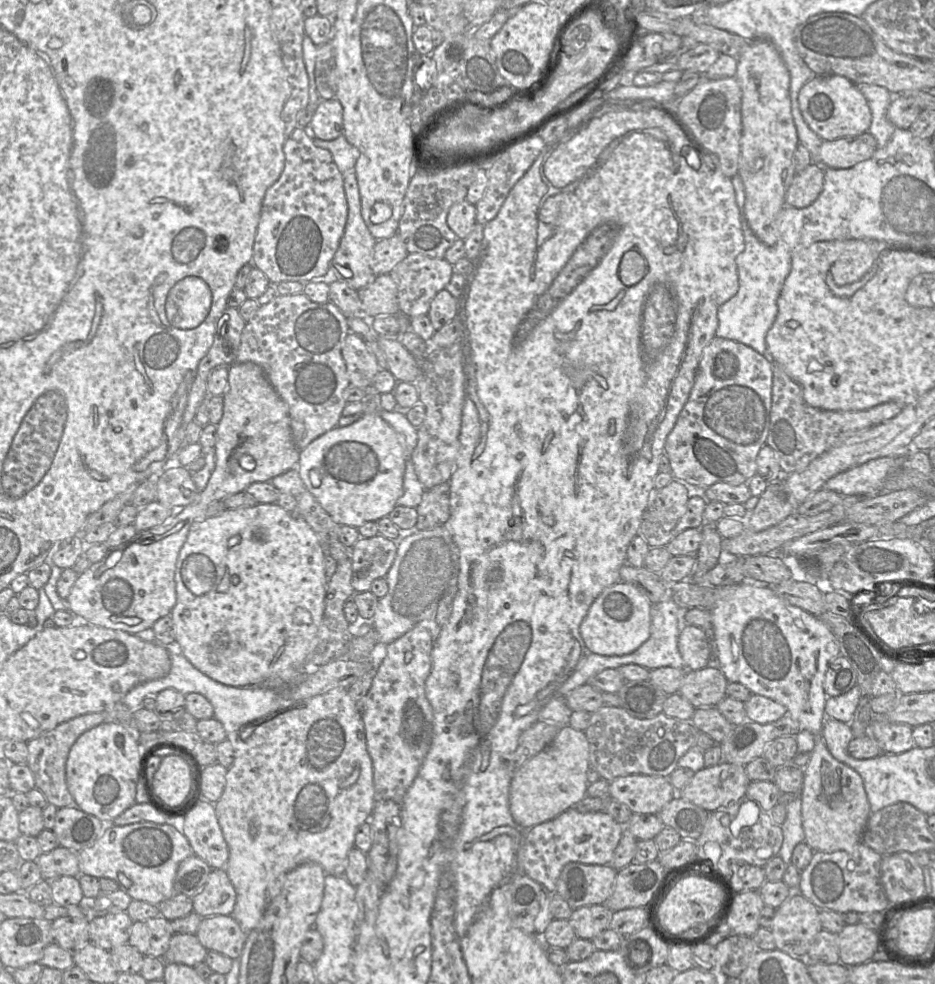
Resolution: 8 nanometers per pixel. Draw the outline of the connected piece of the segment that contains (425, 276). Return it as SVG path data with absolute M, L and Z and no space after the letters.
M408 253L389 274L397 287L398 314L413 318L419 315L427 315L432 299L449 283L453 274L453 265L444 258L437 259L418 253Z

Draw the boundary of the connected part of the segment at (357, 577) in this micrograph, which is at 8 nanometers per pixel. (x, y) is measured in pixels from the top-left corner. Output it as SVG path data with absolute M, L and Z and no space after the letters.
M381 535L357 540L351 549L352 586L356 593L369 591L374 580L386 577L396 558L397 542Z

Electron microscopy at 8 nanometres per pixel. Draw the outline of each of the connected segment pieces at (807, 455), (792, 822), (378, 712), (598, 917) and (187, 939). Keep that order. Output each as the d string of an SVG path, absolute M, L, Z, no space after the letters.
M773 363L772 406L766 445L774 450L783 475L789 475L794 472L802 472L821 454L840 445L848 437L857 432L893 419L901 412L901 409L902 407L894 402L880 404L864 411L841 412L813 408L804 401L801 386L788 376L779 365Z
M797 792L797 797L795 800L786 806L787 816L784 823L781 825L783 832L783 843L778 856L787 866L791 864L794 848L805 840L801 807L801 795L800 792Z
M435 619L424 620L388 644L368 693L358 702L373 765L375 803L393 800L401 804L430 749L433 710L425 696L425 683L431 670L432 647L440 629Z
M603 904L582 906L573 910L569 922L580 939L592 939L609 928L614 912Z
M174 934L168 950L161 958L166 964L176 963L194 967L204 961L207 953L208 950L195 934Z

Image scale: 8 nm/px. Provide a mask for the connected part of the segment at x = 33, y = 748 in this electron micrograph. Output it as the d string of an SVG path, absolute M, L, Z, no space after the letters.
M107 712L84 714L58 725L27 743L29 753L27 765L33 772L36 788L44 794L49 804L57 808L76 806L66 784L66 762L70 749L81 734L107 720Z

